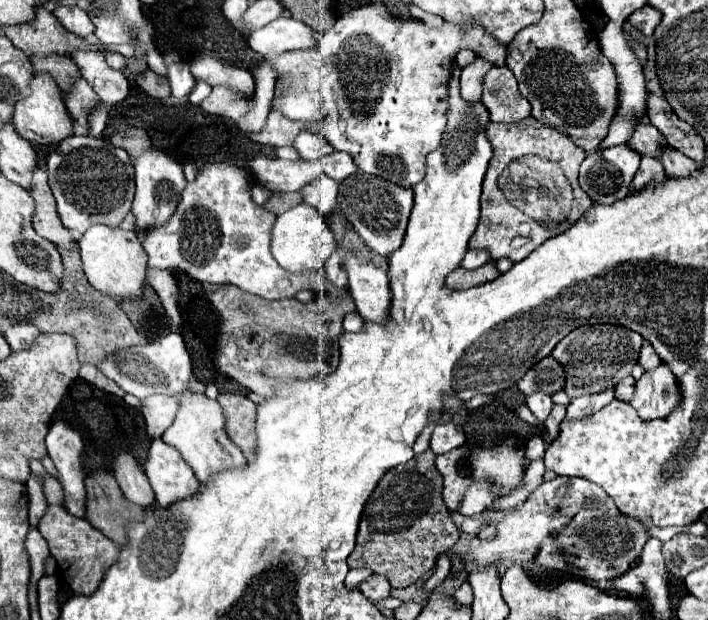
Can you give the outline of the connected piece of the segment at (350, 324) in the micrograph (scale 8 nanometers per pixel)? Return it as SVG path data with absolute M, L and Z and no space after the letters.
M348 312L344 316L344 330L346 332L358 332L358 330L362 330L362 324L364 324L364 320L360 318L358 312Z

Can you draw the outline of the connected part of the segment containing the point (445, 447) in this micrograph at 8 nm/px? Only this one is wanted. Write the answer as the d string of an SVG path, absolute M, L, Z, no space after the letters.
M438 424L438 428L434 428L434 432L432 432L432 446L430 448L436 454L444 454L444 452L460 446L464 440L466 440L466 436L458 426Z

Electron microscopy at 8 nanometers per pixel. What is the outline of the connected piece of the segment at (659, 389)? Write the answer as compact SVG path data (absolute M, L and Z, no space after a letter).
M660 364L654 372L646 372L634 390L630 402L642 420L654 420L666 416L678 404L678 386L668 368Z

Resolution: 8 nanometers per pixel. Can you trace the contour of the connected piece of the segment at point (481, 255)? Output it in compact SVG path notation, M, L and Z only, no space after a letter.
M468 250L464 260L462 260L462 268L478 268L482 264L486 264L490 258L490 254L486 254L484 250Z

